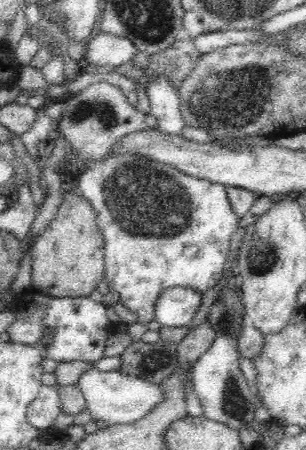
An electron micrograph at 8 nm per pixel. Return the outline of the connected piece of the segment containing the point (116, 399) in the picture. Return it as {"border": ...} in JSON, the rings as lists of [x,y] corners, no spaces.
{"border":[[[89,369],[83,372],[77,387],[81,388],[86,401],[86,407],[91,413],[91,421],[103,421],[107,426],[114,424],[129,424],[135,420],[141,420],[163,402],[161,384],[151,383],[137,376],[123,375],[117,370],[113,372],[99,372],[97,369]]]}

